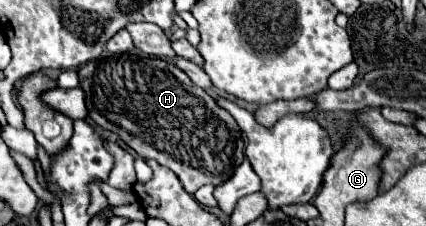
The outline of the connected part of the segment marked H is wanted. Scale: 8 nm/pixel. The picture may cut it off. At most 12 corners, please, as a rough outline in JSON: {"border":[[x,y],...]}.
{"border":[[172,61],[80,67],[88,117],[188,193],[244,161],[234,117]]}

